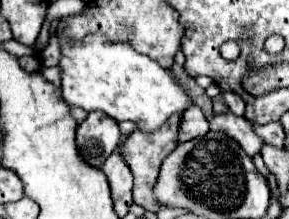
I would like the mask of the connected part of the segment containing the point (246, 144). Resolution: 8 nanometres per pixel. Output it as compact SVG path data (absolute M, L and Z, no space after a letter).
M231 111L221 113L221 115L213 113L213 115L209 117L209 127L211 127L213 131L223 131L223 133L227 133L229 137L233 137L233 139L245 149L245 153L251 155L251 157L253 157L257 151L261 151L263 141L255 135L251 121L247 121L245 117L237 117L237 115L233 115Z

